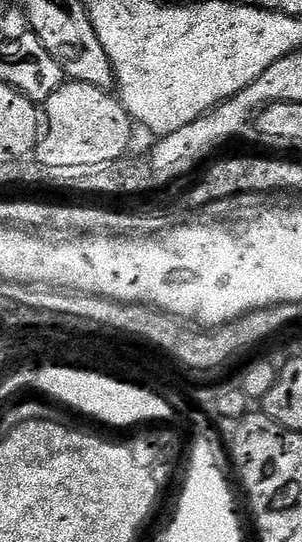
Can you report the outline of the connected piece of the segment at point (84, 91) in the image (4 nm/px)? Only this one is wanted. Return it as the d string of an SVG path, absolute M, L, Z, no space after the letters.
M70 80L64 81L63 86L57 88L57 92L53 92L53 96L49 96L49 100L45 104L45 129L42 131L37 143L37 160L49 168L76 167L77 164L100 164L104 163L105 160L117 160L131 150L131 126L133 127L131 115L127 113L127 109L123 107L122 102L119 101L114 93L102 90L101 88L93 88L93 84Z

